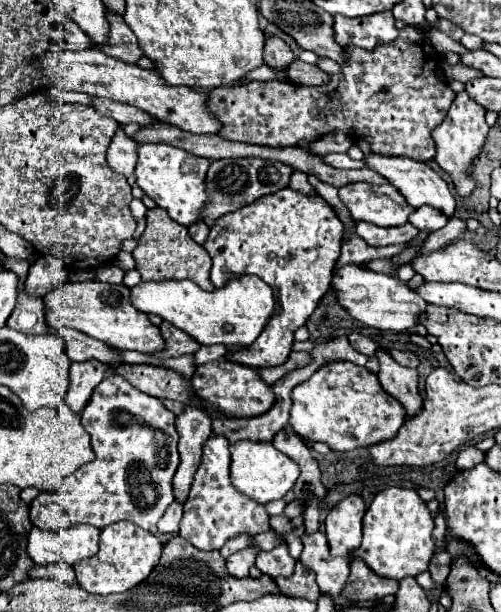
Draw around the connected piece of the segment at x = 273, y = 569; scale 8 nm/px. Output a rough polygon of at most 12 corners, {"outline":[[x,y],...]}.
{"outline":[[286,545],[260,551],[256,567],[276,579],[292,575],[296,559]]}

